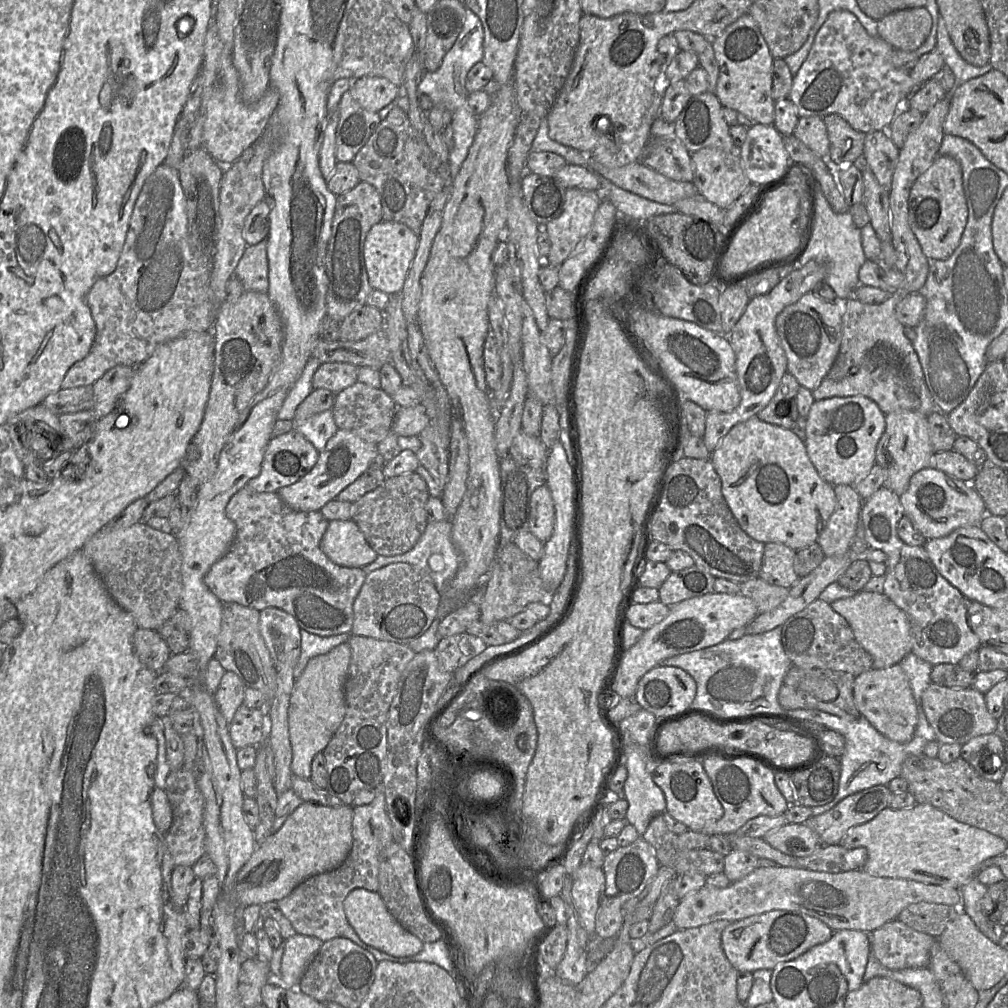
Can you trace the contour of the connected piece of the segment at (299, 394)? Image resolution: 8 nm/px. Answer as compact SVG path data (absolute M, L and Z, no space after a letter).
M311 357L306 363L302 374L289 390L282 407L277 414L277 420L292 420L298 405L312 392L314 373L322 364L317 358Z

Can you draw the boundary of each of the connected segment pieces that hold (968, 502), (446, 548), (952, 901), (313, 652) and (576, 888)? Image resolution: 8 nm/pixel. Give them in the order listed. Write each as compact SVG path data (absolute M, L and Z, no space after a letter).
M931 467L916 472L899 499L904 515L927 540L945 537L961 527L980 526L986 515L985 504L974 487Z
M451 520L431 522L427 524L423 535L410 551L395 556L378 555L374 562L364 566L362 569L368 575L376 569L389 564L408 563L423 569L433 580L438 592L441 595L446 584L449 583L449 581L455 576L459 567L459 555L452 542L451 530Z
M757 867L738 881L725 888L702 887L682 898L674 912L672 922L678 930L696 928L718 920L735 922L754 915L773 910L802 912L825 923L834 932L844 929L860 930L871 933L885 923L894 920L907 906L918 902L929 902L946 905L957 905L963 902L960 888L925 884L909 879L876 877L862 870L840 873L811 871L797 867Z
M300 628L300 634L300 656L294 668L295 682L303 674L310 659L318 655L326 654L340 644L347 643L351 636L351 633L344 633L335 636L319 636L309 633L302 628Z
M581 864L575 874L572 897L580 925L590 937L595 935L597 912L605 887L606 877L603 868Z

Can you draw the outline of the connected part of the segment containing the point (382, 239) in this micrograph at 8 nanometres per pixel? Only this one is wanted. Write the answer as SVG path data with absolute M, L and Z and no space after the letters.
M380 221L373 225L364 242L364 262L369 285L374 290L391 294L400 294L415 257L418 236L406 225L397 222Z

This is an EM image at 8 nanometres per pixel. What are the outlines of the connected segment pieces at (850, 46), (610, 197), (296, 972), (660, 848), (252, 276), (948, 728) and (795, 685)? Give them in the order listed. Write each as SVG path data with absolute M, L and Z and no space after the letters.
M835 10L828 15L816 34L806 60L793 78L788 98L796 106L799 117L839 114L862 133L887 130L918 87L910 76L910 70L897 68L890 62L893 50L895 49L881 37L871 36L853 13Z
M595 173L600 185L596 191L603 200L610 201L621 216L631 217L640 221L646 221L651 217L661 214L678 212L674 205L665 205L648 200L628 190L622 189L604 176Z
M296 933L285 940L285 949L281 961L281 979L287 984L287 990L296 990L314 956L319 952L323 941Z
M662 814L655 816L641 836L649 843L660 866L670 867L677 875L702 873L705 876L722 873L725 856L710 849L679 850L678 835L666 825Z
M267 238L254 246L247 246L234 271L245 291L267 293L268 259Z
M930 683L922 694L922 706L933 728L936 740L942 743L965 744L976 736L996 733L998 719L988 711L985 694L974 688L948 688Z
M792 665L784 677L778 701L785 709L816 709L848 721L854 721L862 716L853 698L854 680L853 675L842 671L801 669Z

